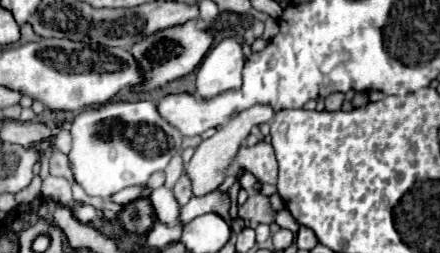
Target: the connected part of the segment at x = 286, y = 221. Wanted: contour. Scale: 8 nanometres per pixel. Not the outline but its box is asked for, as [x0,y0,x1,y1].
[275,207,299,233]

